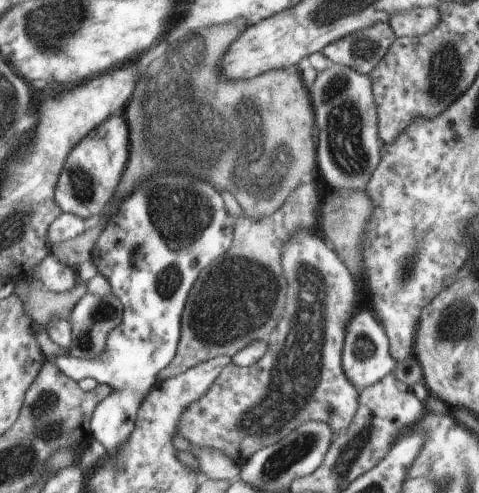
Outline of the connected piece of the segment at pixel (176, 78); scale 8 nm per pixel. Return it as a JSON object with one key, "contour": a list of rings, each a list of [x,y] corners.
{"contour":[[[244,17],[237,18],[236,20],[231,20],[227,23],[217,24],[214,26],[207,26],[201,30],[194,30],[193,37],[189,39],[189,45],[183,45],[183,41],[177,41],[173,45],[169,45],[169,49],[166,49],[165,53],[158,58],[154,59],[143,73],[140,83],[138,85],[138,90],[134,92],[133,99],[125,109],[125,118],[130,126],[130,163],[127,166],[126,172],[122,177],[121,183],[117,185],[117,191],[113,193],[113,197],[109,199],[108,207],[103,211],[103,213],[97,217],[93,226],[87,228],[85,233],[77,235],[75,239],[71,241],[65,241],[65,243],[57,243],[55,246],[50,246],[51,254],[58,260],[62,261],[63,264],[75,268],[79,263],[84,261],[92,260],[92,256],[95,249],[95,244],[98,241],[100,233],[108,225],[111,225],[113,219],[116,217],[116,213],[120,210],[120,205],[123,199],[128,198],[139,185],[139,181],[143,181],[145,177],[149,177],[155,169],[163,169],[163,161],[171,161],[171,169],[179,170],[182,167],[185,168],[190,173],[199,173],[199,177],[207,177],[207,181],[215,181],[215,185],[219,185],[219,195],[223,197],[225,201],[225,209],[227,213],[233,215],[234,217],[239,217],[243,213],[249,215],[251,218],[262,218],[269,217],[271,213],[275,213],[276,209],[282,207],[286,203],[287,199],[293,195],[295,189],[299,187],[303,182],[313,181],[313,177],[317,174],[318,166],[318,150],[315,149],[315,142],[313,133],[313,124],[315,124],[315,113],[311,113],[311,106],[309,105],[309,99],[307,99],[307,91],[303,89],[303,83],[295,71],[295,66],[289,66],[280,71],[265,72],[260,76],[250,80],[229,80],[227,76],[224,76],[218,67],[220,59],[228,52],[229,46],[248,28],[247,21]]]}

